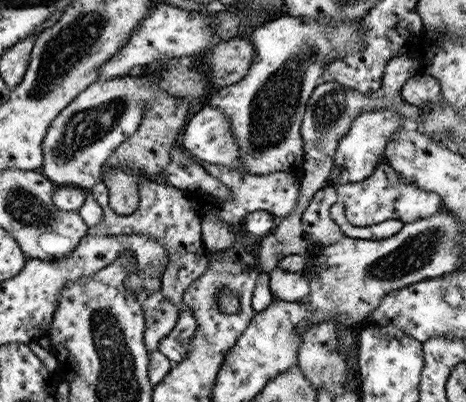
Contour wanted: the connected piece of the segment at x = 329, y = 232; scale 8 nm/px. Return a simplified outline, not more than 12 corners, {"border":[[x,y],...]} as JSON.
{"border":[[333,185],[320,188],[301,215],[304,241],[329,246],[345,233],[332,221]]}

